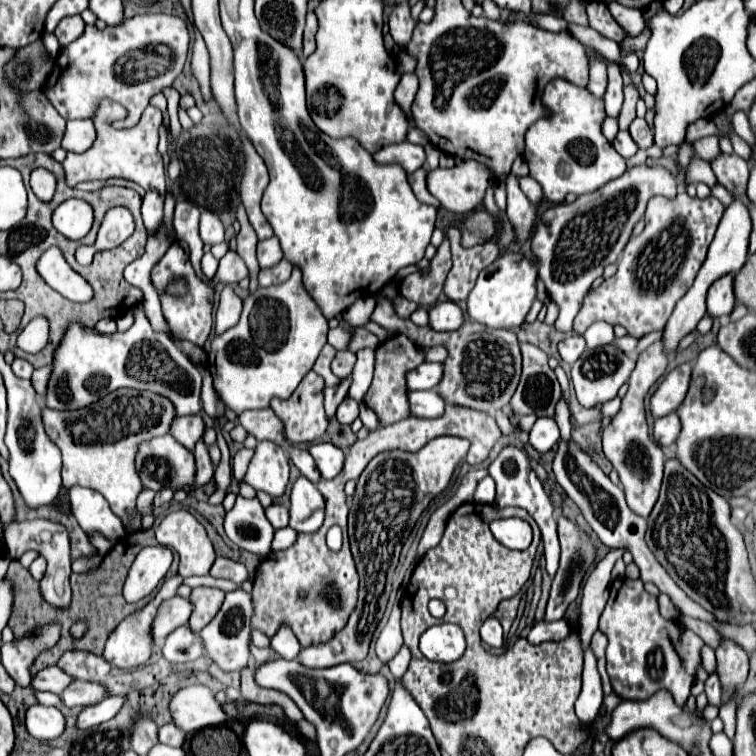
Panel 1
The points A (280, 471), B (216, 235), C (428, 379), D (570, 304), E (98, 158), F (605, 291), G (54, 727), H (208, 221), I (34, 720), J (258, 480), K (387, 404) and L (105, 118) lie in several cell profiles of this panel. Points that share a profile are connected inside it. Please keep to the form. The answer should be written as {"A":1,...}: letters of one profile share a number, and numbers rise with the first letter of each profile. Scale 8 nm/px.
{"A":1,"B":2,"C":3,"D":4,"E":5,"F":6,"G":7,"H":2,"I":7,"J":1,"K":8,"L":5}

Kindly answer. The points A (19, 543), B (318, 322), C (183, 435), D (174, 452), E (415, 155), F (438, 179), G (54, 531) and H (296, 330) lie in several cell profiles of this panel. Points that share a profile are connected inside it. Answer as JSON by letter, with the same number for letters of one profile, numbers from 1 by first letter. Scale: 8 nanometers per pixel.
{"A":1,"B":2,"C":3,"D":4,"E":5,"F":6,"G":1,"H":2}

